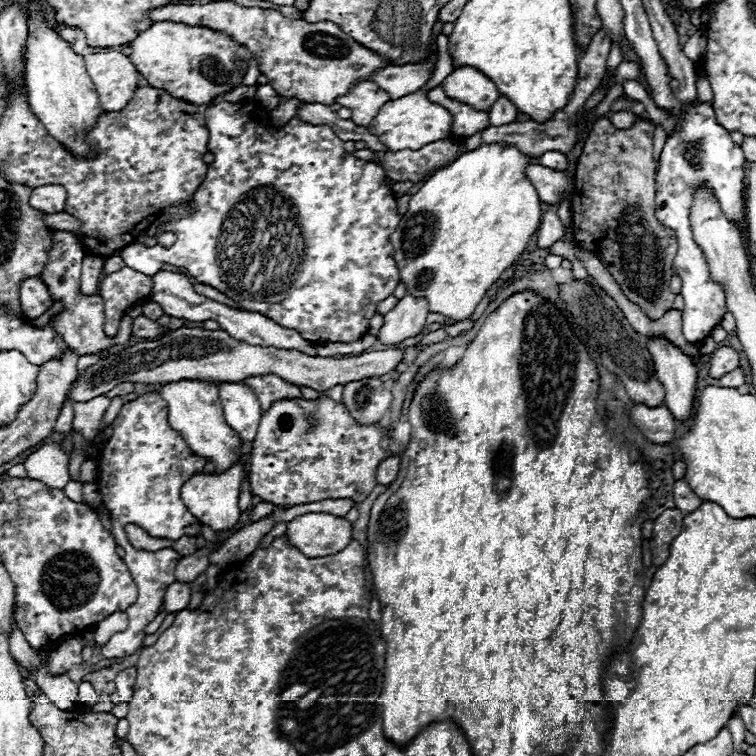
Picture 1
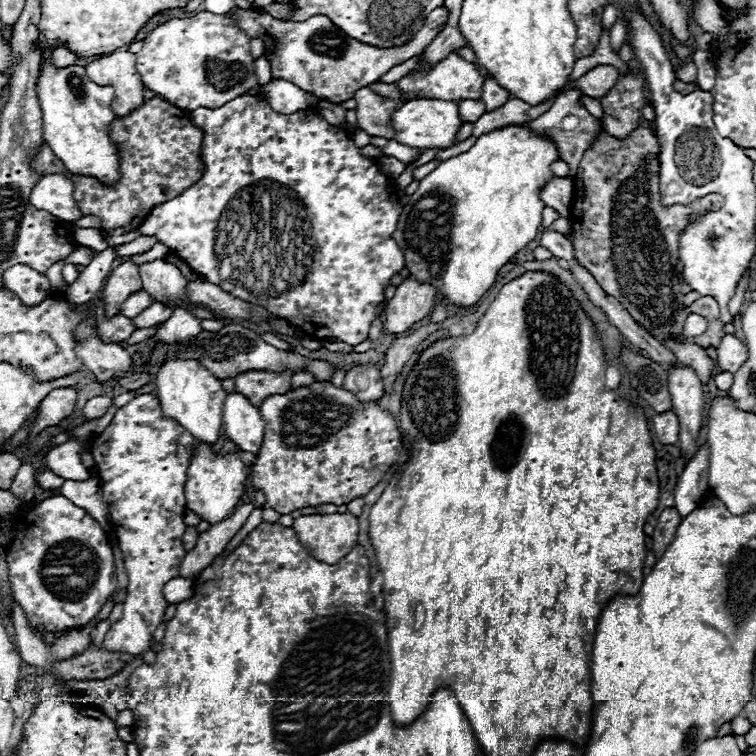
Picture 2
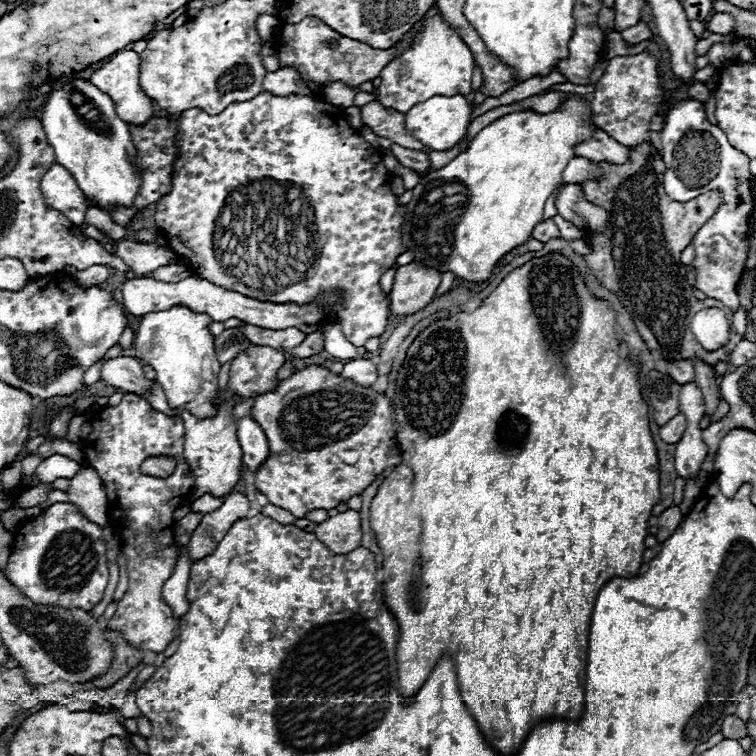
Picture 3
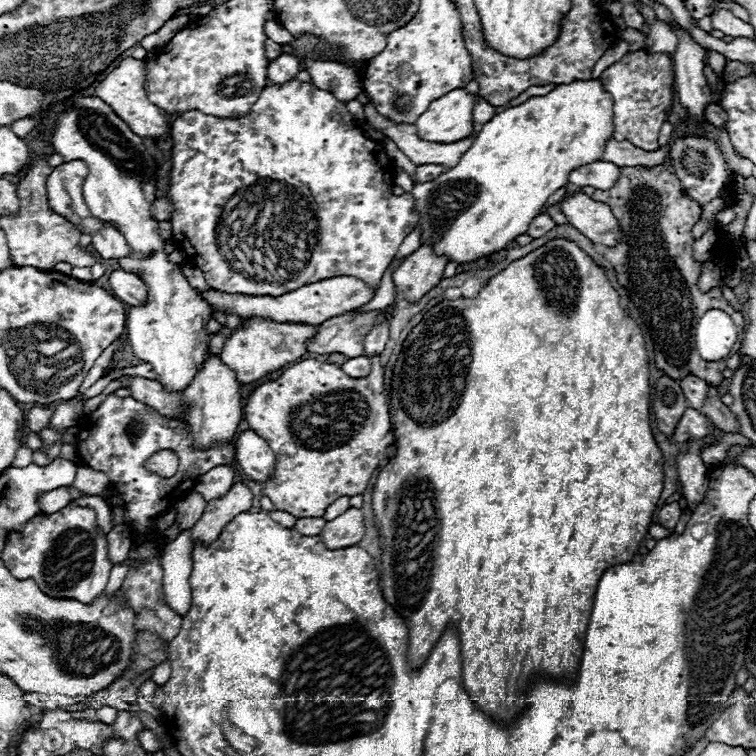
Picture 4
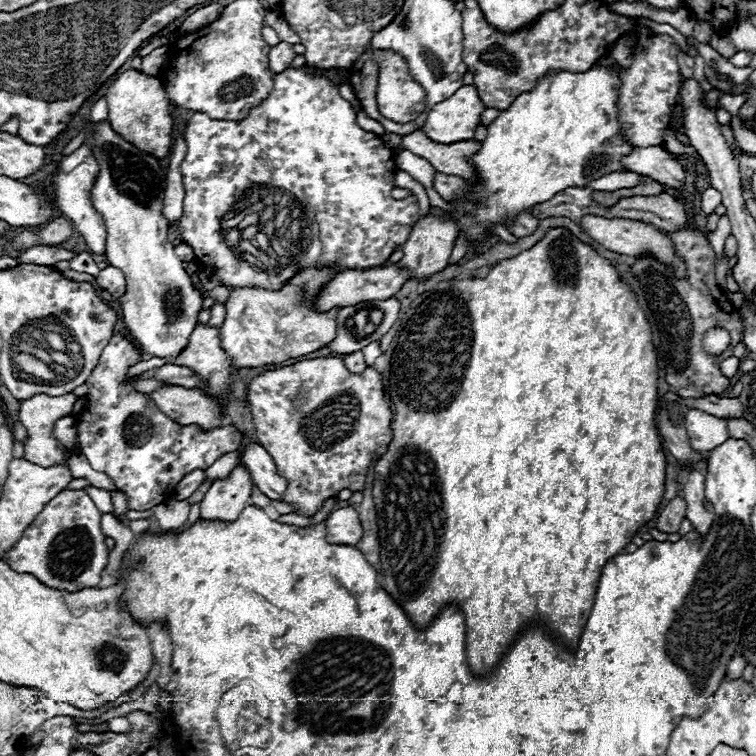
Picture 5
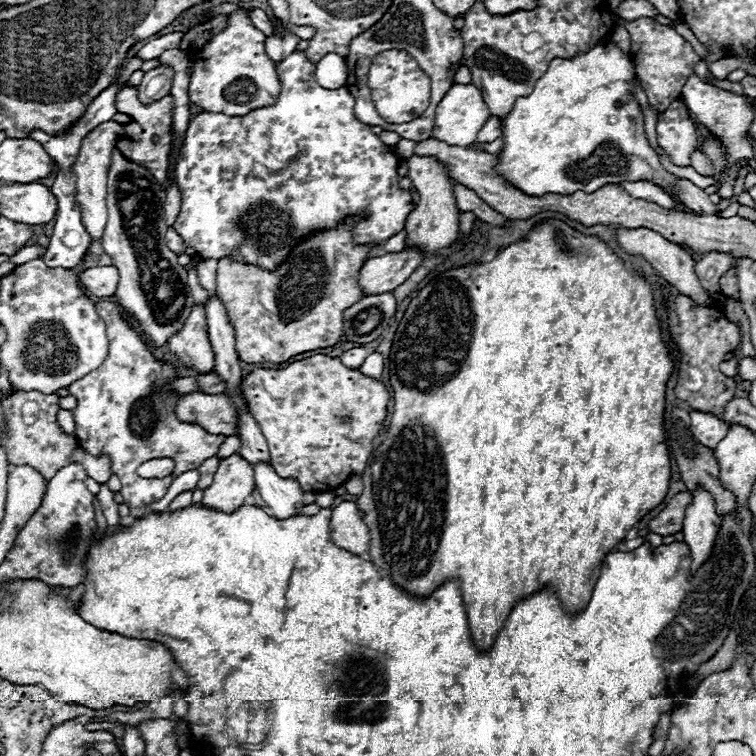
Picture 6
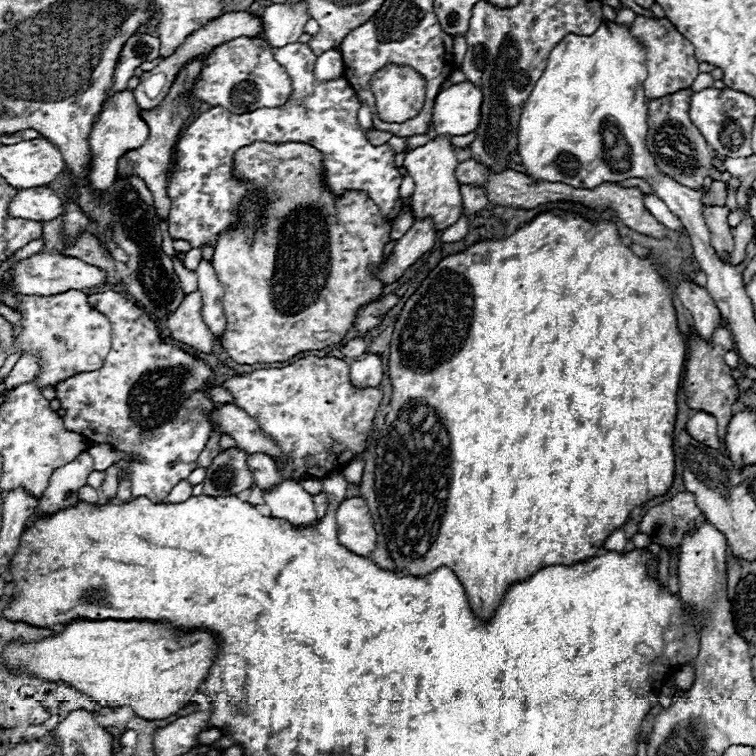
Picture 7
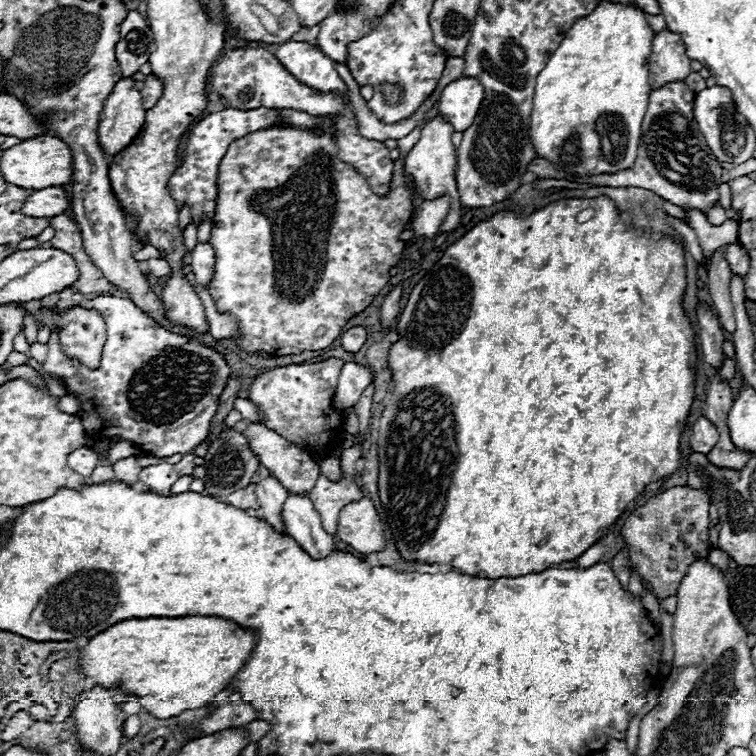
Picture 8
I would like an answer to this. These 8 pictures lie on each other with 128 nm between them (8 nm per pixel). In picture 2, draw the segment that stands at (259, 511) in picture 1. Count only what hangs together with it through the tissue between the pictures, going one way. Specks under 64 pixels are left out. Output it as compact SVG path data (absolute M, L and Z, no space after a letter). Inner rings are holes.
M252 504L236 506L228 518L212 524L206 532L200 532L196 546L190 552L186 552L186 556L180 564L180 576L194 578L198 572L202 572L202 568L206 568L226 548L226 544L232 540L232 536L248 520L252 510L254 510Z

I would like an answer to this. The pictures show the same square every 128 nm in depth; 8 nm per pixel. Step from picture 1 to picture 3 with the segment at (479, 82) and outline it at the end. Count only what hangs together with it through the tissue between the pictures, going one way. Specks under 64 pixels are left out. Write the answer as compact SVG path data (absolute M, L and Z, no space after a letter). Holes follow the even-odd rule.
M440 12L422 18L414 26L418 32L412 44L392 62L388 62L380 72L378 102L384 108L406 114L412 106L426 102L432 96L454 96L468 94L472 90L472 68L474 56L470 48L462 42L458 32L444 20Z

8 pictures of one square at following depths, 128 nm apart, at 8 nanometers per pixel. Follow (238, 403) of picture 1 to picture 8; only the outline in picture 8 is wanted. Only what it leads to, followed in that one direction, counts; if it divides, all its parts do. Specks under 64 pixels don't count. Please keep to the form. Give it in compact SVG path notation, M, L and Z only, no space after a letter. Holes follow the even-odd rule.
M290 494L284 504L282 518L286 524L286 532L314 560L326 558L334 552L334 538L322 528L320 514L316 512L308 496Z

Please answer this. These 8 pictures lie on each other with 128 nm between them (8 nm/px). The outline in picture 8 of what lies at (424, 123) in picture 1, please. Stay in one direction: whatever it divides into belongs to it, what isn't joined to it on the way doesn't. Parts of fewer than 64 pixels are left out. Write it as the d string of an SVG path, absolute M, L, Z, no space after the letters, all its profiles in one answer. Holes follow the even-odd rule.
M458 78L444 88L438 110L456 132L464 132L474 122L482 98L484 86L476 78Z

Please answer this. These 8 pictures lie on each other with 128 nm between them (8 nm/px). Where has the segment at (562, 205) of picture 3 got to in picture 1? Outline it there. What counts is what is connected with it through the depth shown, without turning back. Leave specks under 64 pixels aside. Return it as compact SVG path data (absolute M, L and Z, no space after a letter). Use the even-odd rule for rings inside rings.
M530 164L530 168L526 168L526 176L534 184L540 200L546 204L558 204L562 194L572 190L572 176L544 168L540 164Z

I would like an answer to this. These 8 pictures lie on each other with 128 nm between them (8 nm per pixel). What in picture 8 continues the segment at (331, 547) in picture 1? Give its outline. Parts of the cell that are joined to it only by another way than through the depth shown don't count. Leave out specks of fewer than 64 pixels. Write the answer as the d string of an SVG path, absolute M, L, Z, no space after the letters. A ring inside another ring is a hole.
M368 498L350 502L346 508L342 508L336 534L360 554L380 552L386 548L382 520Z

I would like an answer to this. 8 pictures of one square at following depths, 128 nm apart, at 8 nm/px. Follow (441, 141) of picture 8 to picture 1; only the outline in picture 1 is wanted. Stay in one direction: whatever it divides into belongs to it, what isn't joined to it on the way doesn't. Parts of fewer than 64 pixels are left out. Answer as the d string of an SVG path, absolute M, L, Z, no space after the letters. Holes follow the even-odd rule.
M406 294L398 300L398 304L384 316L384 324L378 332L378 340L382 344L400 344L406 338L414 338L422 326L426 324L428 300Z

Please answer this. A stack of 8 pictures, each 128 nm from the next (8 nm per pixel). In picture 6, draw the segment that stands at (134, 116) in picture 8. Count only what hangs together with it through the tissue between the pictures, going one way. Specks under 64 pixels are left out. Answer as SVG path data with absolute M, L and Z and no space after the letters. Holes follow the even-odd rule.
M102 122L98 128L90 130L80 146L78 158L74 162L74 174L76 174L76 200L82 206L82 222L84 228L92 234L92 238L100 238L106 226L106 178L108 178L108 168L110 168L110 160L112 160L112 150L118 144L118 138L130 138L134 142L140 140L142 128L136 122L128 122L128 124L118 124L118 122Z

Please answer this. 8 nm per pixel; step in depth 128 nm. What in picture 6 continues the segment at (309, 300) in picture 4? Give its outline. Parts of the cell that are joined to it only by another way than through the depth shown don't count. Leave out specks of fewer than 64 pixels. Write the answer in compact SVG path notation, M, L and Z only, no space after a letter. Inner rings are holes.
M406 246L400 252L370 258L358 274L358 284L366 296L392 292L400 286L422 262L422 250L418 246Z

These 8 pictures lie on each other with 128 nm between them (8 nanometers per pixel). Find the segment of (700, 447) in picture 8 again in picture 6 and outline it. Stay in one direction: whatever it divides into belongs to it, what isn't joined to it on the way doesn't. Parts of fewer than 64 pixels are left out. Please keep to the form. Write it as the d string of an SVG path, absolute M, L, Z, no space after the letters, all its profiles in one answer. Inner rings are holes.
M692 410L690 412L690 420L692 420L692 424L690 424L692 436L700 444L704 444L708 448L716 448L718 442L728 434L728 428L730 428L724 420L716 418L716 416L708 414L708 412Z

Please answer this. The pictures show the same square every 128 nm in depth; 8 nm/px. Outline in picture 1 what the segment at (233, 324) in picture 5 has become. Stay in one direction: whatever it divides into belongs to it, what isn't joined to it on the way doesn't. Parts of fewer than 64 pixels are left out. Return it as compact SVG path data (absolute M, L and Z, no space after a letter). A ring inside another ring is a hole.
M274 374L250 376L244 380L244 384L256 394L262 410L270 408L270 404L274 400L280 400L280 398L302 398L298 386L294 386L294 384L282 380L280 376L274 376Z

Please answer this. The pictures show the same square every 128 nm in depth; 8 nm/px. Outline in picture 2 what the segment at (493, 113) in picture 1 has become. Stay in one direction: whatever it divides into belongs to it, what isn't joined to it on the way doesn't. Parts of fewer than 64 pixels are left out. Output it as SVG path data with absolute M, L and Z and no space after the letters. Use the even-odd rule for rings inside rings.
M486 76L484 84L482 84L482 100L486 104L486 110L494 110L494 108L502 106L508 98L510 98L510 92L506 88L502 88L492 76Z

